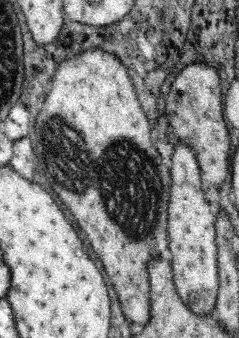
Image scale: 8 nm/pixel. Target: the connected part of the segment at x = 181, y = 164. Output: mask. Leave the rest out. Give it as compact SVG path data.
M179 140L171 157L171 196L169 196L169 228L167 228L167 232L169 232L169 248L173 252L173 264L171 265L176 291L191 313L200 316L211 315L215 308L219 282L215 226L216 211L214 210L215 207L205 200L204 191L195 153L187 143Z

